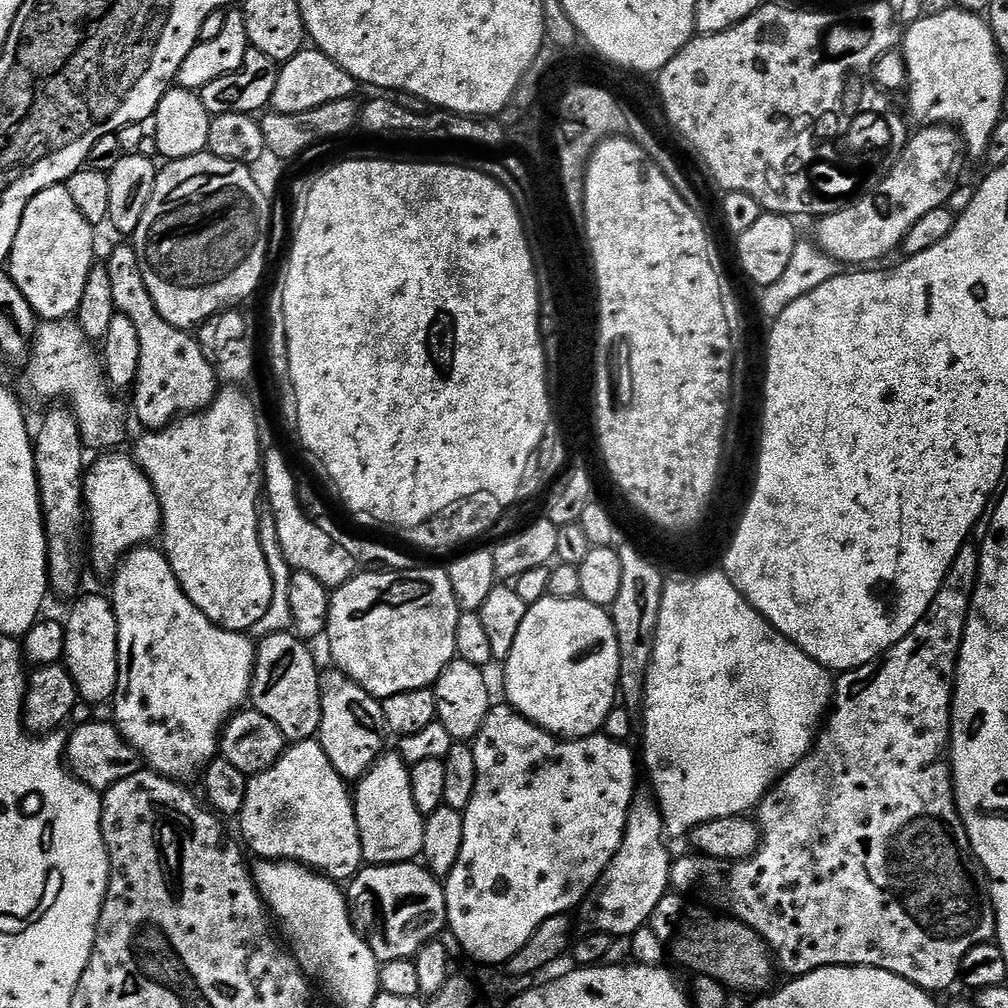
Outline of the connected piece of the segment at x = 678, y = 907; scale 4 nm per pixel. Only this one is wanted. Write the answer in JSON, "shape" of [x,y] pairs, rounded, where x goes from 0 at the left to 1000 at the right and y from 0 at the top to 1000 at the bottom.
{"shape":[[[675,887],[659,889],[657,895],[649,899],[649,907],[642,915],[642,920],[659,936],[662,947],[684,960],[684,965],[708,970],[722,982],[731,980],[734,984],[754,986],[765,981],[768,949],[758,932],[733,913],[714,907],[705,909],[700,902],[683,893],[686,892]]]}

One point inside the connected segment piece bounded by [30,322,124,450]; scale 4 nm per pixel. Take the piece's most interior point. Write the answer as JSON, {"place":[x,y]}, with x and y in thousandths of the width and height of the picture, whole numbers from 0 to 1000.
{"place":[63,361]}

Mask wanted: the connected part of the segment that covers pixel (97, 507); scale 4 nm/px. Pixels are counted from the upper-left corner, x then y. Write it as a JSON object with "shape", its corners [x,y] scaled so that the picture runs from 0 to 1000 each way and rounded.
{"shape":[[[103,450],[100,456],[90,457],[89,463],[84,467],[82,471],[82,499],[85,501],[85,506],[87,504],[87,512],[91,515],[91,560],[96,563],[99,567],[107,567],[110,568],[112,564],[118,561],[121,553],[130,548],[131,545],[137,544],[148,539],[147,536],[151,531],[158,529],[160,527],[161,521],[159,518],[159,499],[157,498],[157,494],[153,490],[153,486],[151,485],[151,480],[145,474],[145,470],[138,464],[134,458],[134,455],[130,451],[127,452],[111,452],[115,450]]]}

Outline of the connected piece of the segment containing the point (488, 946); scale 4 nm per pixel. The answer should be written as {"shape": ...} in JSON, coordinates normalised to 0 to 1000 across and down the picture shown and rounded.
{"shape":[[[485,701],[476,727],[472,729],[468,738],[470,760],[472,761],[472,779],[470,792],[466,792],[466,800],[460,802],[460,826],[458,827],[458,847],[454,847],[454,855],[450,855],[450,863],[439,874],[440,890],[444,900],[443,920],[448,921],[448,929],[456,936],[456,940],[464,948],[469,948],[476,958],[500,958],[505,950],[514,946],[522,935],[542,915],[542,911],[550,911],[566,906],[579,894],[579,889],[593,875],[593,871],[601,863],[601,859],[609,851],[613,839],[617,839],[617,831],[621,823],[621,812],[627,799],[628,790],[632,789],[631,782],[631,754],[622,741],[622,737],[606,734],[603,730],[592,728],[578,730],[576,734],[553,732],[541,722],[527,718],[522,711],[507,701]]]}

